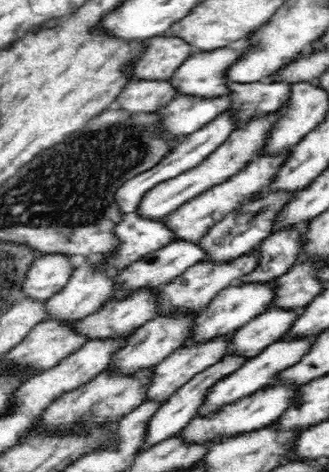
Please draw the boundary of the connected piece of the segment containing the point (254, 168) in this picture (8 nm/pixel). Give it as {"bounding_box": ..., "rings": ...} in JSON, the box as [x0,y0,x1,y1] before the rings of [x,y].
{"bounding_box":[161,151,288,243],"rings":[[[288,151],[279,153],[279,155],[273,155],[273,157],[263,155],[263,157],[253,158],[245,168],[233,175],[233,177],[230,177],[227,181],[213,186],[211,189],[201,193],[201,195],[197,195],[197,197],[193,197],[193,199],[186,201],[179,209],[176,209],[173,213],[170,213],[163,218],[161,220],[162,224],[168,231],[172,231],[172,235],[174,235],[176,241],[197,243],[197,240],[200,237],[203,237],[203,235],[209,231],[209,228],[213,227],[213,225],[215,225],[215,223],[217,223],[226,213],[233,211],[235,208],[238,208],[247,202],[251,202],[251,195],[253,195],[253,193],[259,193],[261,188],[264,188],[272,180],[274,171],[280,166],[280,163],[287,152]]]}

